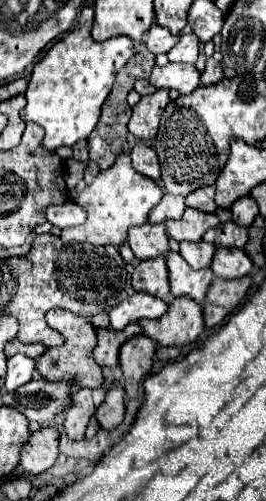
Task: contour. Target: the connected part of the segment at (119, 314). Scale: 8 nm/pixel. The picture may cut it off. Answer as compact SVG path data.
M134 293L132 297L124 299L120 305L112 307L110 315L110 329L114 331L122 331L126 325L136 323L138 319L156 319L160 315L164 315L168 309L166 301L158 299L156 295L142 295L142 293Z

